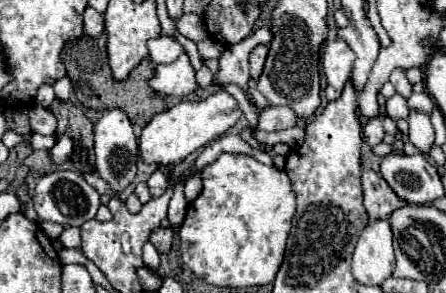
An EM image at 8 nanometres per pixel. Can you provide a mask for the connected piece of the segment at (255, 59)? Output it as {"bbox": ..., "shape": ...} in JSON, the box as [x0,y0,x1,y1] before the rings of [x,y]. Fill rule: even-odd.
{"bbox":[249,46,267,80],"shape":[[[257,46],[253,52],[251,52],[251,56],[249,56],[249,66],[251,66],[251,78],[253,80],[257,80],[259,78],[259,74],[263,72],[263,64],[265,64],[265,60],[267,60],[267,46]]]}

